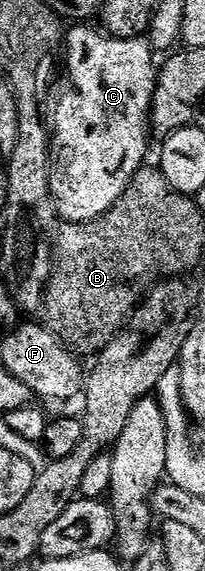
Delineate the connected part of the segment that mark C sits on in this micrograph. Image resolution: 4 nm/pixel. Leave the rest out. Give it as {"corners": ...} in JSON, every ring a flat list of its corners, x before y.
{"corners":[[72,24,66,30,66,50,68,46,68,82,72,87,56,102,56,111,50,114,50,192,56,197,56,209,64,222,89,222,101,218,105,212,117,202,129,184,132,177,145,165,144,157,148,154,148,138,150,139,150,115,152,113,152,97,156,87,158,73,158,58,147,37,116,38,103,29,95,30,92,24]]}

